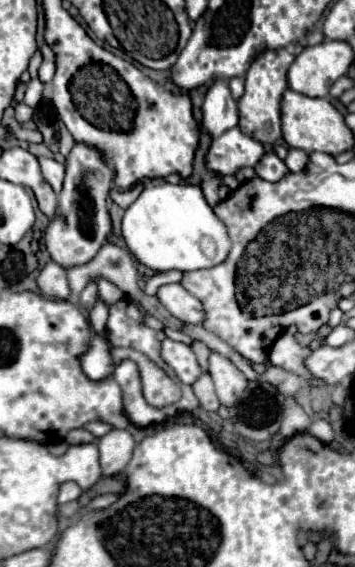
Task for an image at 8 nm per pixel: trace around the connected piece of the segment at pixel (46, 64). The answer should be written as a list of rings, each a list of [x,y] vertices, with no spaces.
[[[43,45],[41,53],[43,53],[43,63],[41,63],[41,69],[39,69],[39,79],[43,83],[47,83],[55,75],[55,55],[53,55],[53,51],[51,51],[49,45]]]

